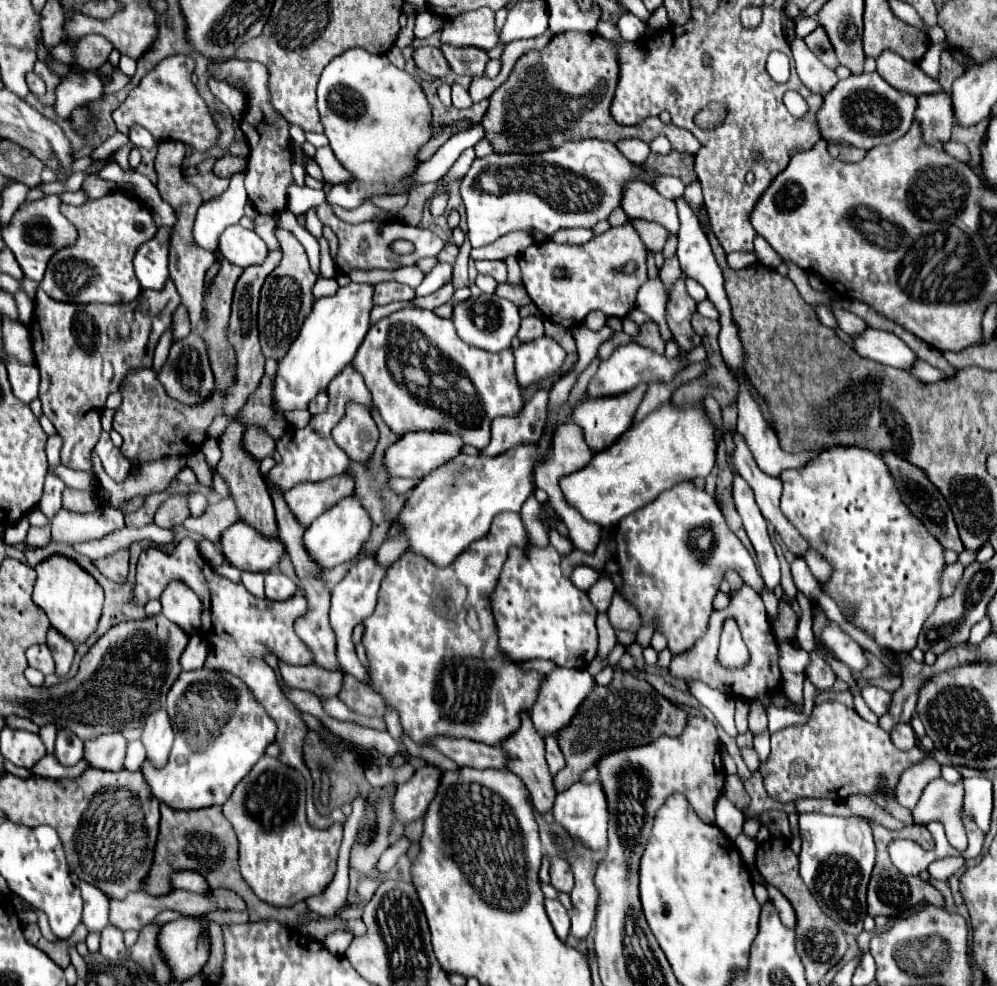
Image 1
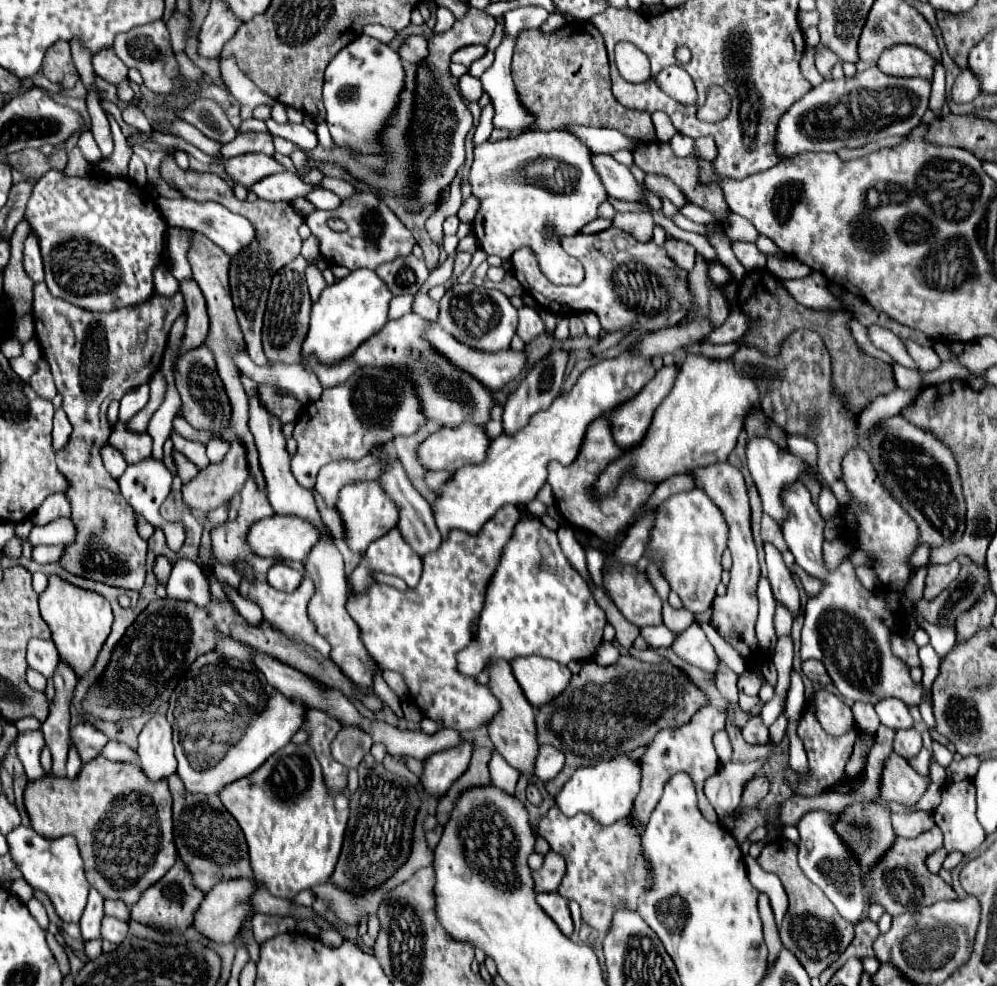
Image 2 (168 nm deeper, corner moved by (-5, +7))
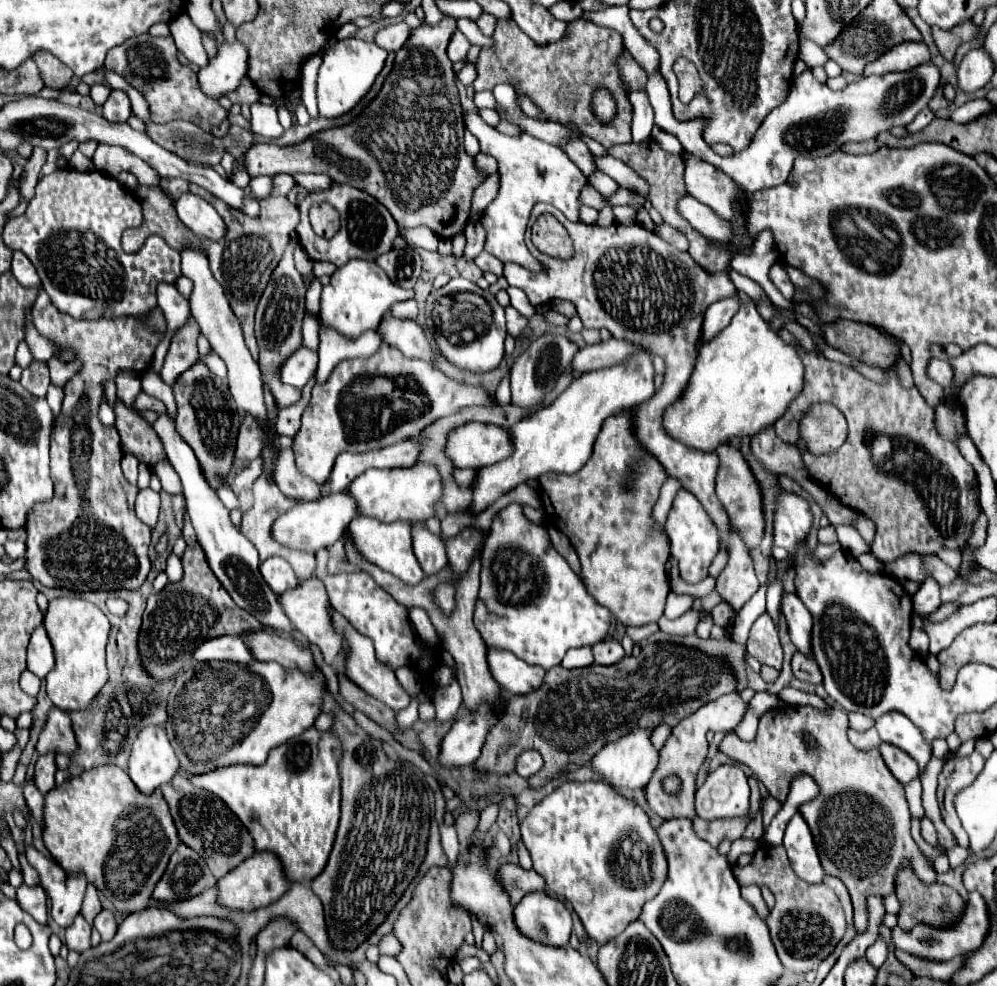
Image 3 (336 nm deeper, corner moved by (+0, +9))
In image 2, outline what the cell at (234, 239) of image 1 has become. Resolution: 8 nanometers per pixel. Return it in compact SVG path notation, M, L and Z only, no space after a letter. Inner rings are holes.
M159 197L157 207L159 207L159 213L163 215L163 219L167 221L167 225L205 235L215 245L219 245L227 255L235 255L235 251L247 247L247 243L251 243L251 239L255 237L255 227L243 215L231 213L227 207L223 207L215 201L193 201L187 197L183 197L183 199Z

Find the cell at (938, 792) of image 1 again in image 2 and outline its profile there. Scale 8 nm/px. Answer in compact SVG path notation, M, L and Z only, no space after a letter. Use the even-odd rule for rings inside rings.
M977 755L963 757L961 761L953 761L947 767L947 779L949 781L955 781L955 779L971 779L977 773L979 765L981 765L981 759Z

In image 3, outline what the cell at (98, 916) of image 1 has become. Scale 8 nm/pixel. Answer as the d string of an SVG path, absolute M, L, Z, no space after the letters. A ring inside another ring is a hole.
M78 913L78 917L74 919L74 923L70 927L66 927L66 945L68 949L74 951L86 951L90 949L90 923L82 917L82 913Z

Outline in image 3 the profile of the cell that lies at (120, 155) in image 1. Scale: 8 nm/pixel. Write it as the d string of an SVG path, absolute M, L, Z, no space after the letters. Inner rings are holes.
M100 143L94 157L92 157L92 161L94 161L96 169L100 173L106 173L108 177L116 177L120 171L128 169L138 177L138 181L142 185L150 185L150 187L160 185L158 173L154 173L154 169L150 169L150 165L146 165L140 157L130 155L124 147Z

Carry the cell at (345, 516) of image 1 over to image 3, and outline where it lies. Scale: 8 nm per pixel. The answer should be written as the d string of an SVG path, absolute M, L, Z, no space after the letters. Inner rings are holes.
M414 465L408 469L368 469L346 489L356 501L356 515L374 517L382 523L424 521L434 515L432 505L440 501L442 483L432 465Z

